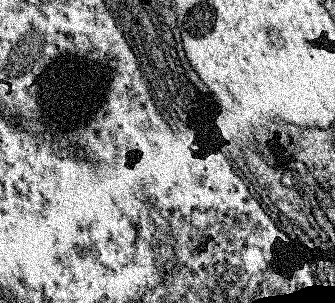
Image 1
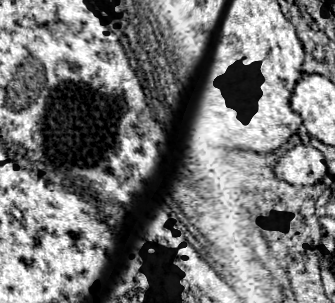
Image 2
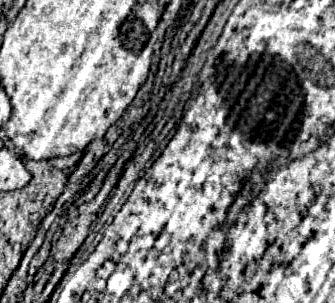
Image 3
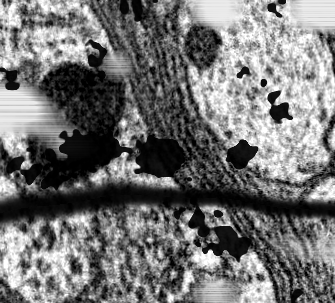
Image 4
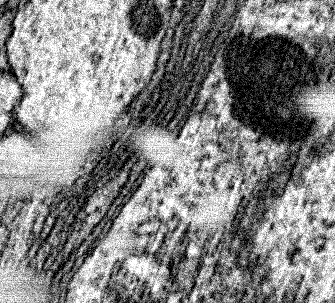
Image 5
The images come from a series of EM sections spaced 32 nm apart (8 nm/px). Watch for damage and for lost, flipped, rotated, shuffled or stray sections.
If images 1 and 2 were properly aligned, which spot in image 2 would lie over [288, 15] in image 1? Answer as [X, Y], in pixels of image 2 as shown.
[254, 29]

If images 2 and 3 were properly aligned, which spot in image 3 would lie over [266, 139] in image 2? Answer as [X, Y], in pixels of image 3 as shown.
[30, 147]

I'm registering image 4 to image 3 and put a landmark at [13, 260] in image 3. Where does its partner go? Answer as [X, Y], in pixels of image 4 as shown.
[320, 243]

